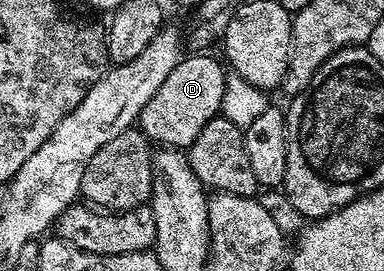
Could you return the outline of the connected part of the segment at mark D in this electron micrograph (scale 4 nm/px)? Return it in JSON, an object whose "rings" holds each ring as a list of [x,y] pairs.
{"rings":[[[212,55],[181,56],[174,71],[166,75],[166,83],[162,83],[158,91],[154,91],[154,99],[150,99],[146,107],[142,107],[138,128],[149,142],[160,147],[187,150],[194,139],[198,139],[198,131],[202,131],[202,127],[206,127],[210,119],[221,116],[229,76],[219,60],[216,62],[208,56]]]}

